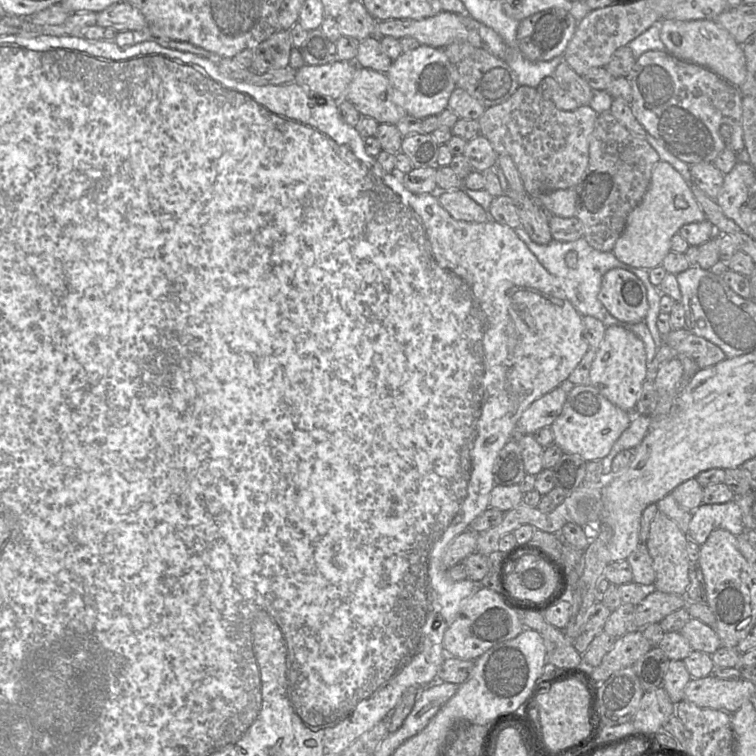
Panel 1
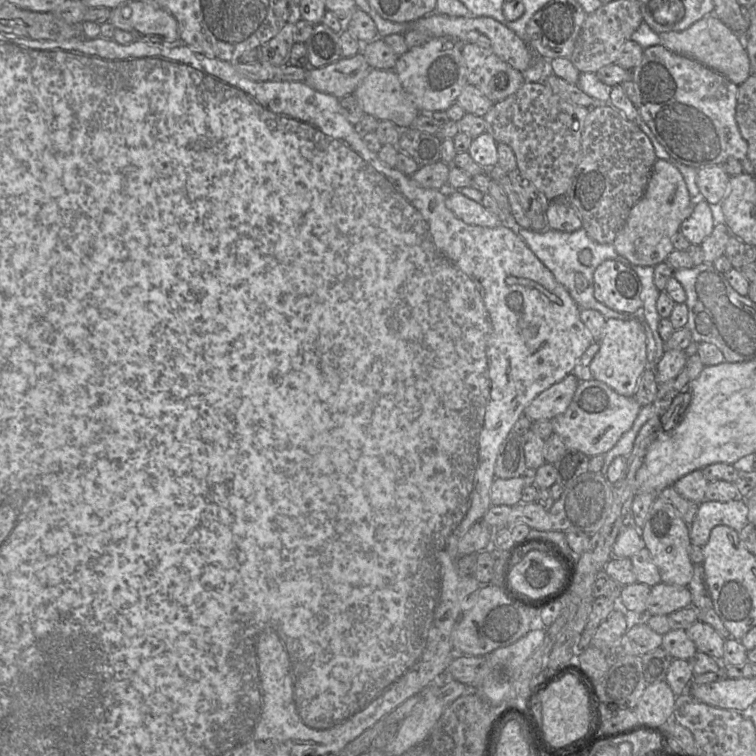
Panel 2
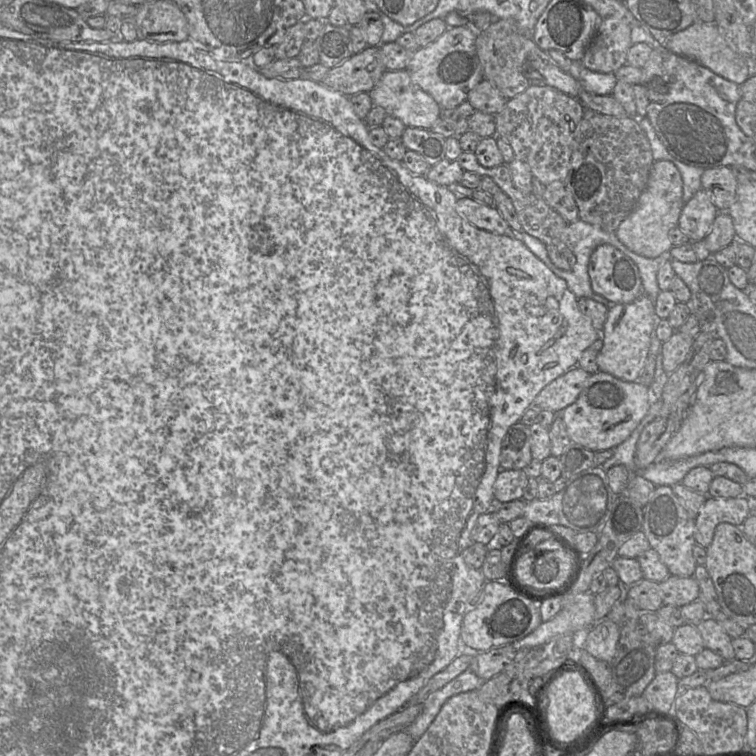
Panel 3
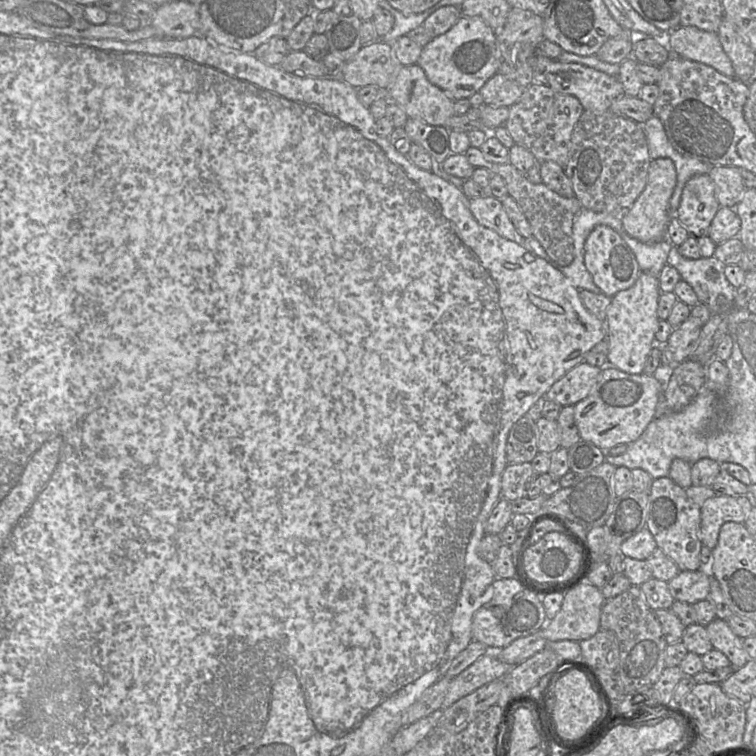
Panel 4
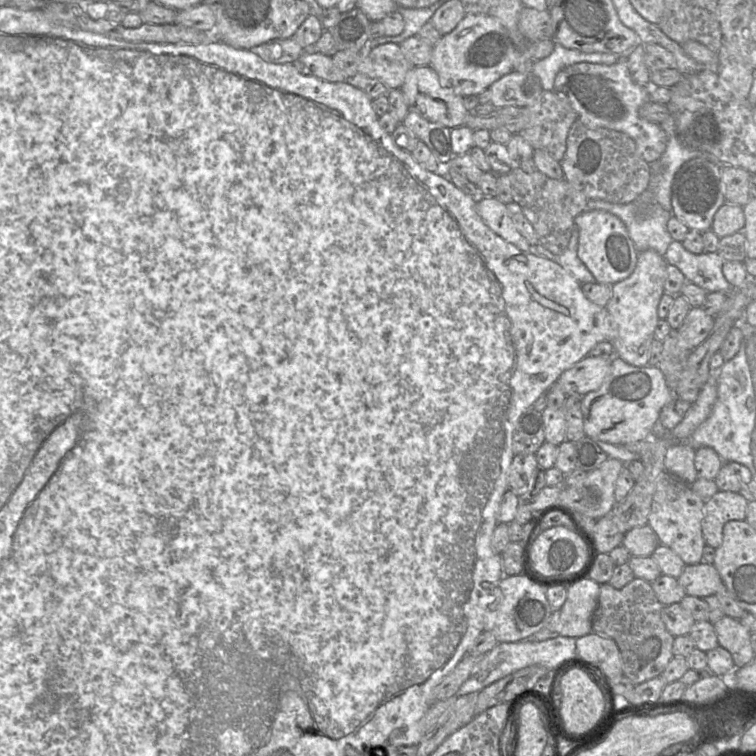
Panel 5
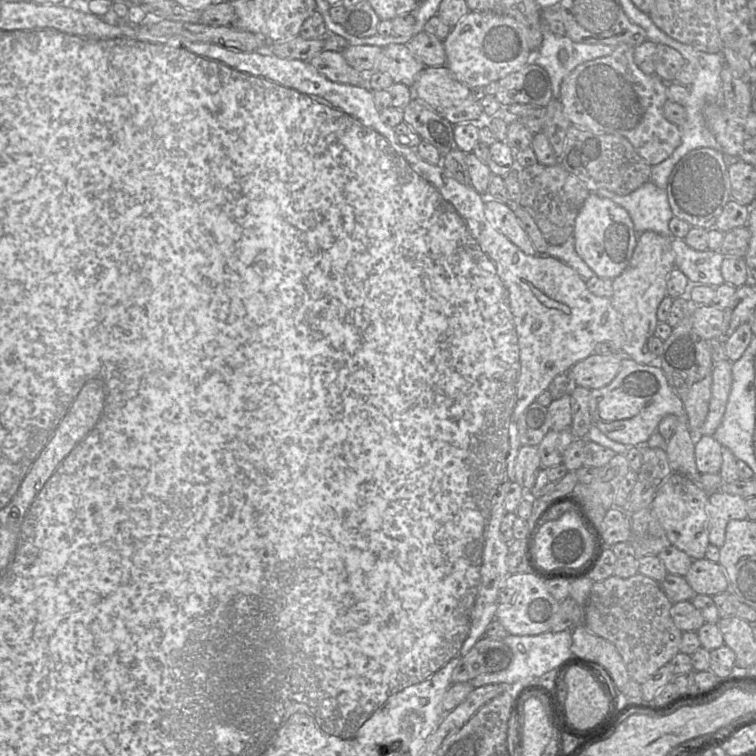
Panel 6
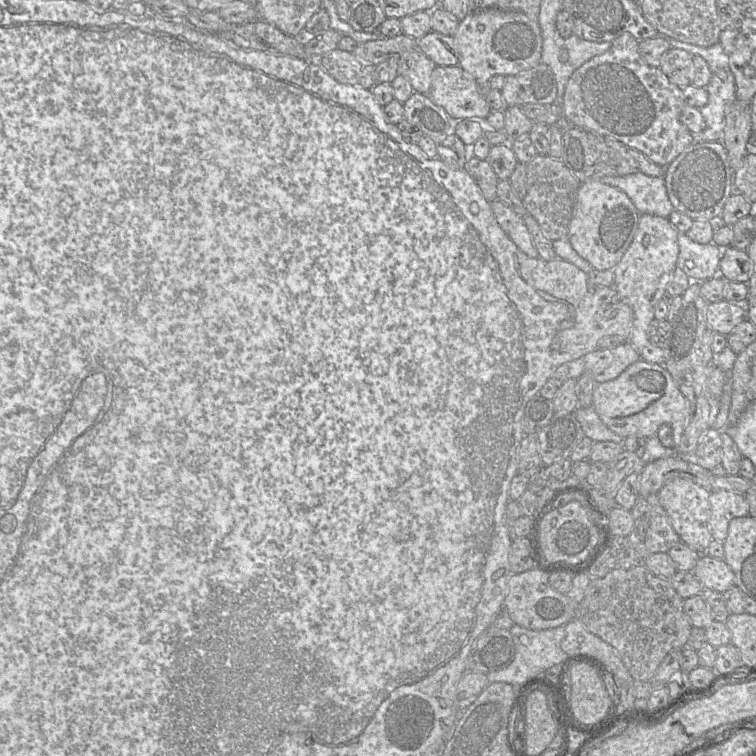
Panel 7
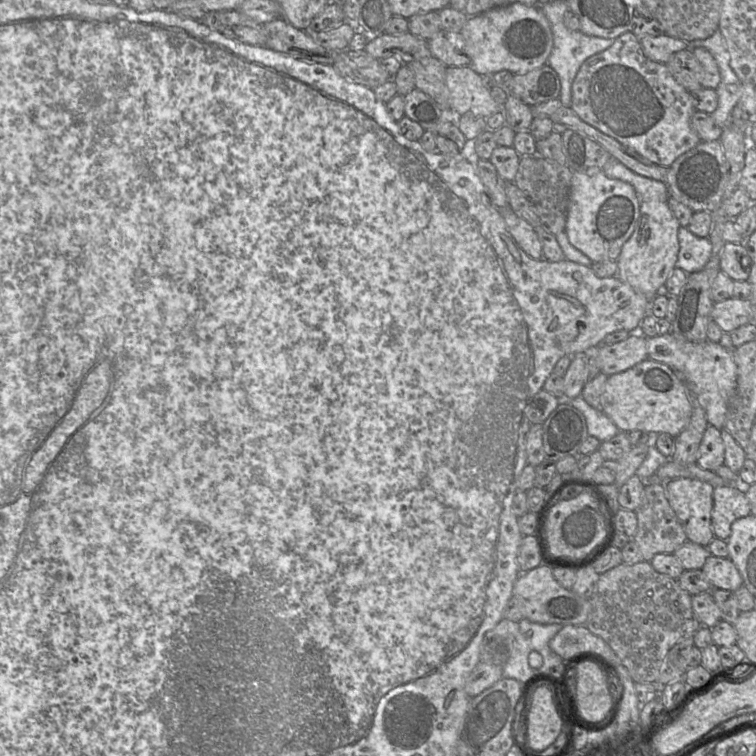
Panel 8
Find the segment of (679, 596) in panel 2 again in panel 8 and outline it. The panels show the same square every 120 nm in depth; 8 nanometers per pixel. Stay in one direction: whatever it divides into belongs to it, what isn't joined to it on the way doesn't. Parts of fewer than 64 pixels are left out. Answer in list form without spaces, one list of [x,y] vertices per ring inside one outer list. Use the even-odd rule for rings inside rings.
[[[710,555],[702,569],[712,588],[736,591],[743,585],[742,576],[730,558]]]

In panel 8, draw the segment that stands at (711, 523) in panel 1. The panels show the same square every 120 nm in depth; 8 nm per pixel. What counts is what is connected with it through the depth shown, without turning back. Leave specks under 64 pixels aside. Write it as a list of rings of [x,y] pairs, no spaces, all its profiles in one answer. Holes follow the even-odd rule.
[[[736,482],[714,487],[711,521],[716,538],[726,541],[731,534],[733,522],[751,514],[750,502],[746,497],[750,485]]]

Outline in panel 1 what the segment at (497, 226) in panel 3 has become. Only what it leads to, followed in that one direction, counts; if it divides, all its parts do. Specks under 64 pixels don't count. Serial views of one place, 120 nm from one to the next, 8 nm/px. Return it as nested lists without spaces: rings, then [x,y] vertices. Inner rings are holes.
[[[464,190],[437,191],[436,195],[440,205],[456,220],[472,223],[489,221],[488,211],[471,199]]]

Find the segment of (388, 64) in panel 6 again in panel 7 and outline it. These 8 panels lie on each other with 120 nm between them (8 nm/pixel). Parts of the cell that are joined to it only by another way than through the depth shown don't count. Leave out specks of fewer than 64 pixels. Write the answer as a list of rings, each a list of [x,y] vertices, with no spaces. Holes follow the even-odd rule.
[[[421,50],[404,53],[398,60],[398,75],[406,78],[414,92],[428,95],[431,88],[432,72],[436,64]]]

